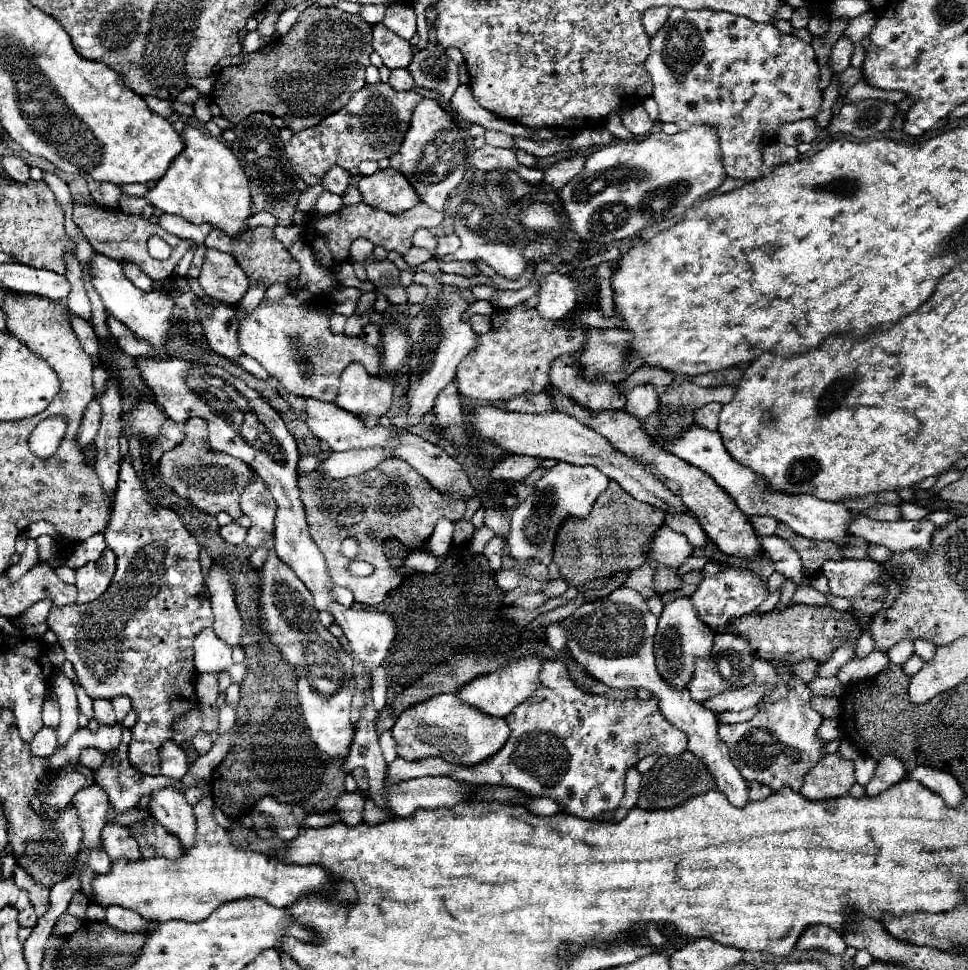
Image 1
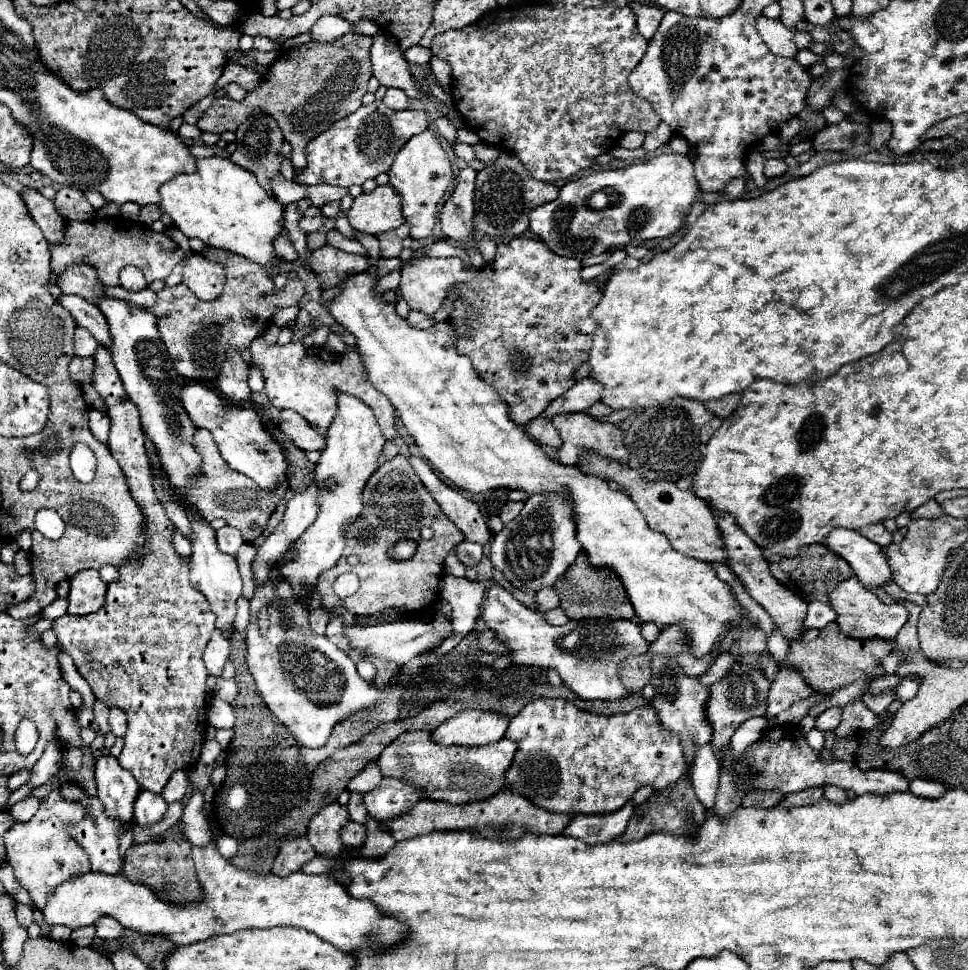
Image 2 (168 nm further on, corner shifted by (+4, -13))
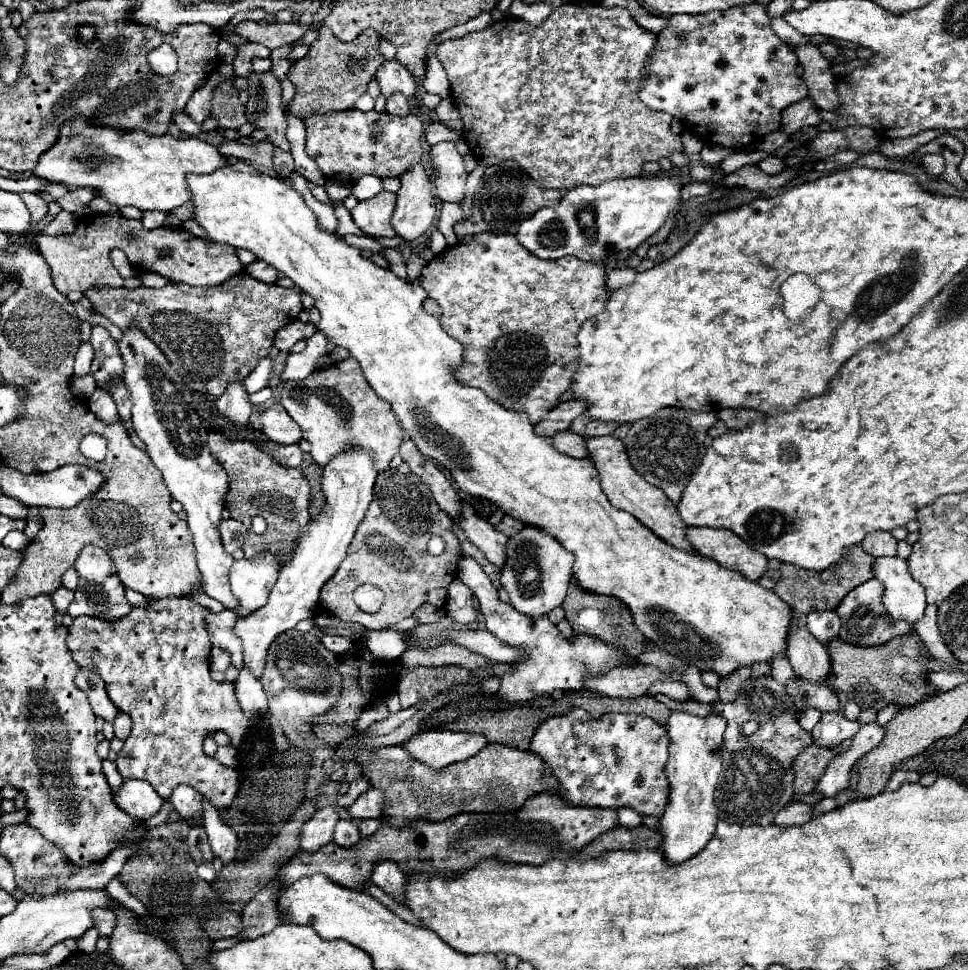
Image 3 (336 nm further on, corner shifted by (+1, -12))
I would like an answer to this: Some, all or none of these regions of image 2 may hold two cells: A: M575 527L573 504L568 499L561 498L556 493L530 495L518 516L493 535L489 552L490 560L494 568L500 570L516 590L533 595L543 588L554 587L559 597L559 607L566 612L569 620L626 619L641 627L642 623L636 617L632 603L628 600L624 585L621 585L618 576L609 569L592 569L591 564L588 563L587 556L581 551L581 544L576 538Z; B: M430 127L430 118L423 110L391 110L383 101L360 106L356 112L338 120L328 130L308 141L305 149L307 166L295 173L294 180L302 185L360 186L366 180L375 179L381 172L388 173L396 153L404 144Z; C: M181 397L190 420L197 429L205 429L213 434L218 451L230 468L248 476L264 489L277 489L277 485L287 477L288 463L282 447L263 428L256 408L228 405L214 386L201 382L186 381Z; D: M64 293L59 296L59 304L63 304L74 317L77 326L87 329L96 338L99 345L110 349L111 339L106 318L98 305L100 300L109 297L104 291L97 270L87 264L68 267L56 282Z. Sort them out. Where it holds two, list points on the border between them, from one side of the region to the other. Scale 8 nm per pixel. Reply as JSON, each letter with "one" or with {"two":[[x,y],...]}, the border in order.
{"A":{"two":[[581,551],[568,569],[554,586]]},"B":"one","C":"one","D":{"two":[[64,294],[80,295],[96,305]]}}

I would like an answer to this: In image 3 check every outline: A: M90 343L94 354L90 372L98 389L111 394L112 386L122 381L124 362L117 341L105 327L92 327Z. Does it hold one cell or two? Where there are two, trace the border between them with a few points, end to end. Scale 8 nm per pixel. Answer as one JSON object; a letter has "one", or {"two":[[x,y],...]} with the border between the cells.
{"A":"one"}

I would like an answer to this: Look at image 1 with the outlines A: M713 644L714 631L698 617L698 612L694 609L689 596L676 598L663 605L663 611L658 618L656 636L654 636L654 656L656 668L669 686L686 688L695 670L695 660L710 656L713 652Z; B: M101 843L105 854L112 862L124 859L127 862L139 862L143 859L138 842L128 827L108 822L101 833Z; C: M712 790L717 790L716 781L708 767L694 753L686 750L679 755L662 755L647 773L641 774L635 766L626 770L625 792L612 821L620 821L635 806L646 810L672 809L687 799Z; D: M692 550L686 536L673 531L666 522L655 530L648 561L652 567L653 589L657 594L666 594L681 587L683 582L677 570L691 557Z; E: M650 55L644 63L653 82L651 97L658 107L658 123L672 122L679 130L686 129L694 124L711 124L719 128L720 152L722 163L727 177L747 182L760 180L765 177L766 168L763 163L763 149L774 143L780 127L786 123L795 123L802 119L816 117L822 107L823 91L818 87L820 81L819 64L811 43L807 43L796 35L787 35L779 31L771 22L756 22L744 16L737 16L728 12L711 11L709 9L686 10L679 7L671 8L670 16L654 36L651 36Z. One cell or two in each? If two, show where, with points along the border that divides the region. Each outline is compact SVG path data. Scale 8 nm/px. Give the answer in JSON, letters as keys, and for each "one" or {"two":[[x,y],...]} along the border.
{"A":"one","B":"one","C":{"two":[[641,774],[639,790],[636,805]]},"D":"one","E":"one"}

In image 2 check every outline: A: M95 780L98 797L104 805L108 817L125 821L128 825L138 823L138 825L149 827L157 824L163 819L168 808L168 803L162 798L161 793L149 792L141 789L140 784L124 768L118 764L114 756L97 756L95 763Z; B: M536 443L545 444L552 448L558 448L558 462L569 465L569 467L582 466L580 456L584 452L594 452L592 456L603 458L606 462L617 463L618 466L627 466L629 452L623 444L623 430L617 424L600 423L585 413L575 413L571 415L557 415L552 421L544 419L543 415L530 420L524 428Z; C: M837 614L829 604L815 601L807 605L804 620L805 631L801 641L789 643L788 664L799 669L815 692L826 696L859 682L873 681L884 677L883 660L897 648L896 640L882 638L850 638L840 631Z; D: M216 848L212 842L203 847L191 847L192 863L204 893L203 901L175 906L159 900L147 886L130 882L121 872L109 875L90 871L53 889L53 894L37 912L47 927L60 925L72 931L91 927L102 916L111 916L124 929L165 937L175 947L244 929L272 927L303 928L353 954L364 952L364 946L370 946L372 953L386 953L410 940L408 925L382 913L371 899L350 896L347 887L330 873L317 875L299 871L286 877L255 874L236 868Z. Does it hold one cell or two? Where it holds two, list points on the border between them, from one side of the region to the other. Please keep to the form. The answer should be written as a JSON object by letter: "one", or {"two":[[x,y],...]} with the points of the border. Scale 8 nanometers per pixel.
{"A":{"two":[[141,789],[132,802],[133,822]]},"B":{"two":[[552,421],[551,423],[562,441],[559,449]]},"C":{"two":[[834,622],[832,621],[820,628],[805,629]]},"D":"one"}

